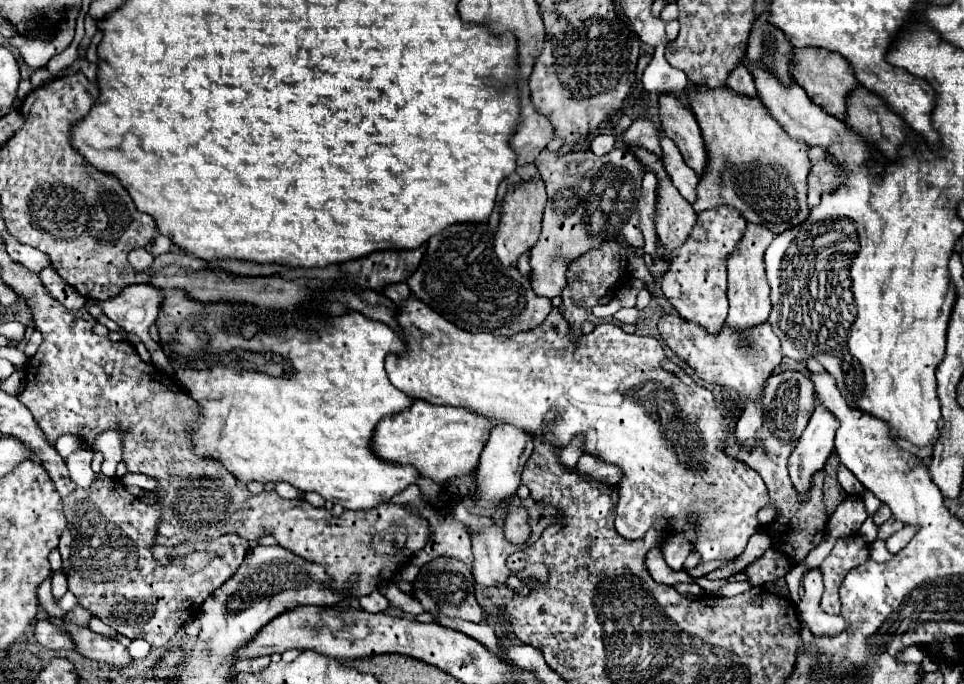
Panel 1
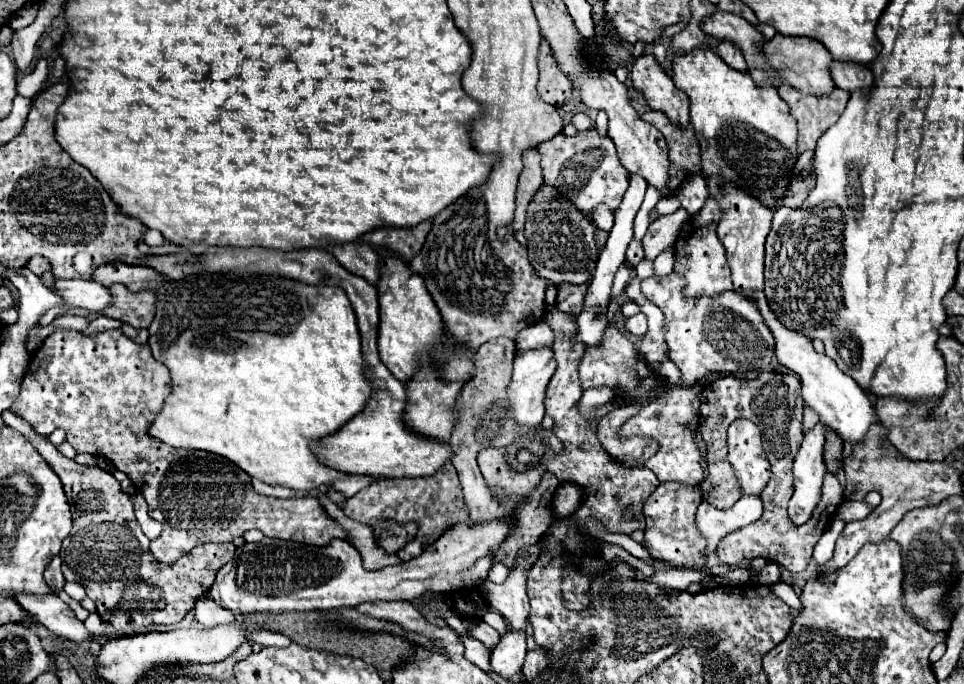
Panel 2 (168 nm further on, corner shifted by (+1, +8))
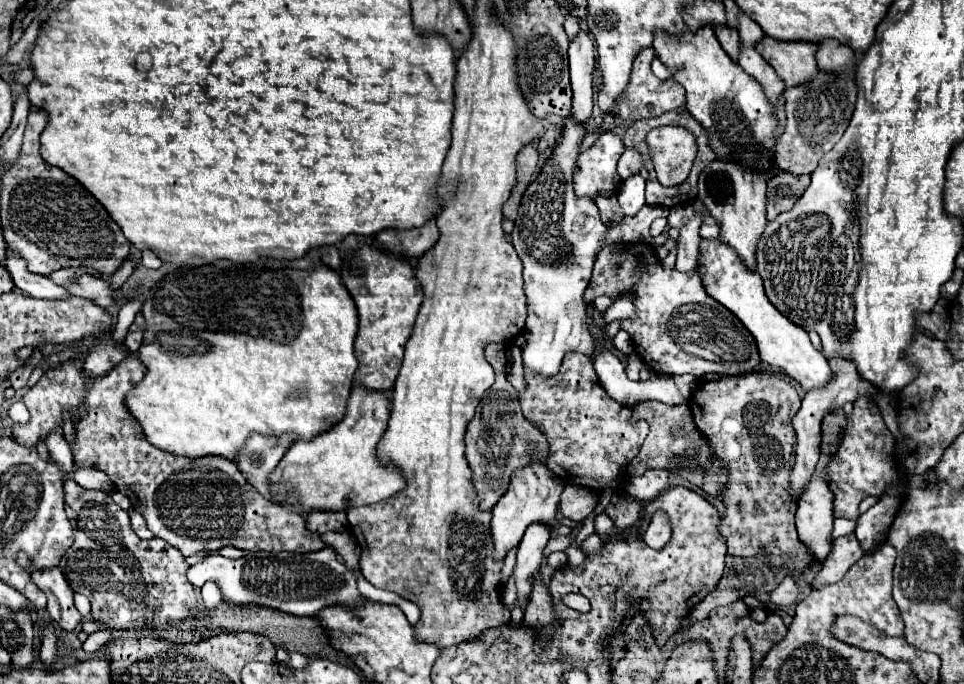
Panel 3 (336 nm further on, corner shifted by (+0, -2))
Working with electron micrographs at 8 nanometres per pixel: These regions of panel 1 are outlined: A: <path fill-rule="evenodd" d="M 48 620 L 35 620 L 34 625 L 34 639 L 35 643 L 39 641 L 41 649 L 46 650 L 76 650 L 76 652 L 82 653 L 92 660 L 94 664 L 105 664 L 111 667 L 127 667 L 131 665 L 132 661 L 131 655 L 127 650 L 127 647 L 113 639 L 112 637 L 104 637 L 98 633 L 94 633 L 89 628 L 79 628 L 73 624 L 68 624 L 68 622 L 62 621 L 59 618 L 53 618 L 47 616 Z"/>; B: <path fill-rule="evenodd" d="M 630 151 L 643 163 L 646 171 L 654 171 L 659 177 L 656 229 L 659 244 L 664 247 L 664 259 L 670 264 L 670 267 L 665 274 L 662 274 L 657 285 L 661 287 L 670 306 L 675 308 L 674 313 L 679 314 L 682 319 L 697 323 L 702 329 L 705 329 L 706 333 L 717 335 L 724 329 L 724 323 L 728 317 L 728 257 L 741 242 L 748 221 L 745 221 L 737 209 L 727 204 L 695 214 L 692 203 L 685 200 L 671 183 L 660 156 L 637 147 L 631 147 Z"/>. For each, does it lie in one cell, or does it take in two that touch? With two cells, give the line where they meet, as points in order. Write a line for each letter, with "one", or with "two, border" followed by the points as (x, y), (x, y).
A: two, border (48, 621), (62, 628), (72, 639), (73, 646), (76, 649)
B: two, border (697, 214), (688, 236), (672, 253), (671, 263)

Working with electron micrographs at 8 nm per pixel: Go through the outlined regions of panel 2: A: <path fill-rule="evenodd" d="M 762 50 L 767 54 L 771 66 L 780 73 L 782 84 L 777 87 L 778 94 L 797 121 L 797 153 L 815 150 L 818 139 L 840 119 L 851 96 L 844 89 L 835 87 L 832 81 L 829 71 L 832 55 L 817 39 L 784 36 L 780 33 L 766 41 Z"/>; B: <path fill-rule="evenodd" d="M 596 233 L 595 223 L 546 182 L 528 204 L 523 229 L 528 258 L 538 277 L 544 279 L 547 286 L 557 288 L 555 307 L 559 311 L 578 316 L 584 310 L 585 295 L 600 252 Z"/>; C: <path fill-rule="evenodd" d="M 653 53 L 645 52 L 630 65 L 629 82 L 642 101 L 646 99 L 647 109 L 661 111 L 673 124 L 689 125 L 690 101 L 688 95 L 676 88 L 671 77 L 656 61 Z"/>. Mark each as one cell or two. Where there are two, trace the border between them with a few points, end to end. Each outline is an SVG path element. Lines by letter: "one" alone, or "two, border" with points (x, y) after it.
A: two, border (782, 83), (786, 82), (807, 94), (825, 94), (834, 85)
B: two, border (588, 284), (577, 285), (564, 282), (558, 288)
C: one

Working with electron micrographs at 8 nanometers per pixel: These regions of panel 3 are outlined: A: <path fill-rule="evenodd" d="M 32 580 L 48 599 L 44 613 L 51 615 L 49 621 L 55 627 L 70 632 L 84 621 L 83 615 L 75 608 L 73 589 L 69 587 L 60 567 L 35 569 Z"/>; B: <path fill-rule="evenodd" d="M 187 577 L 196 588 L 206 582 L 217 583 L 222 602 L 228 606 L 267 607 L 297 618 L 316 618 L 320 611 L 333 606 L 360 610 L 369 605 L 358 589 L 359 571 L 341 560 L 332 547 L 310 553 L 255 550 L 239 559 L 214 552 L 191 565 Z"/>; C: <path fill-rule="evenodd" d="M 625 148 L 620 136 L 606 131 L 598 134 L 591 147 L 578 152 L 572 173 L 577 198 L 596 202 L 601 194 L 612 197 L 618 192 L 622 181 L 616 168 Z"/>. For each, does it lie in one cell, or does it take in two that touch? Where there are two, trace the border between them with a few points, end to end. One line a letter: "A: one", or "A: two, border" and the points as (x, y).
A: one
B: one
C: one

